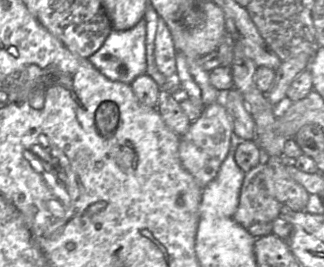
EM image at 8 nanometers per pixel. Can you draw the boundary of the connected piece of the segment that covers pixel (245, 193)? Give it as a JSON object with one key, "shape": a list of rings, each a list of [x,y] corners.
{"shape":[[[261,162],[246,173],[240,191],[238,208],[234,215],[235,221],[255,238],[272,234],[274,221],[286,210],[267,189],[264,179],[265,167],[266,164]]]}

